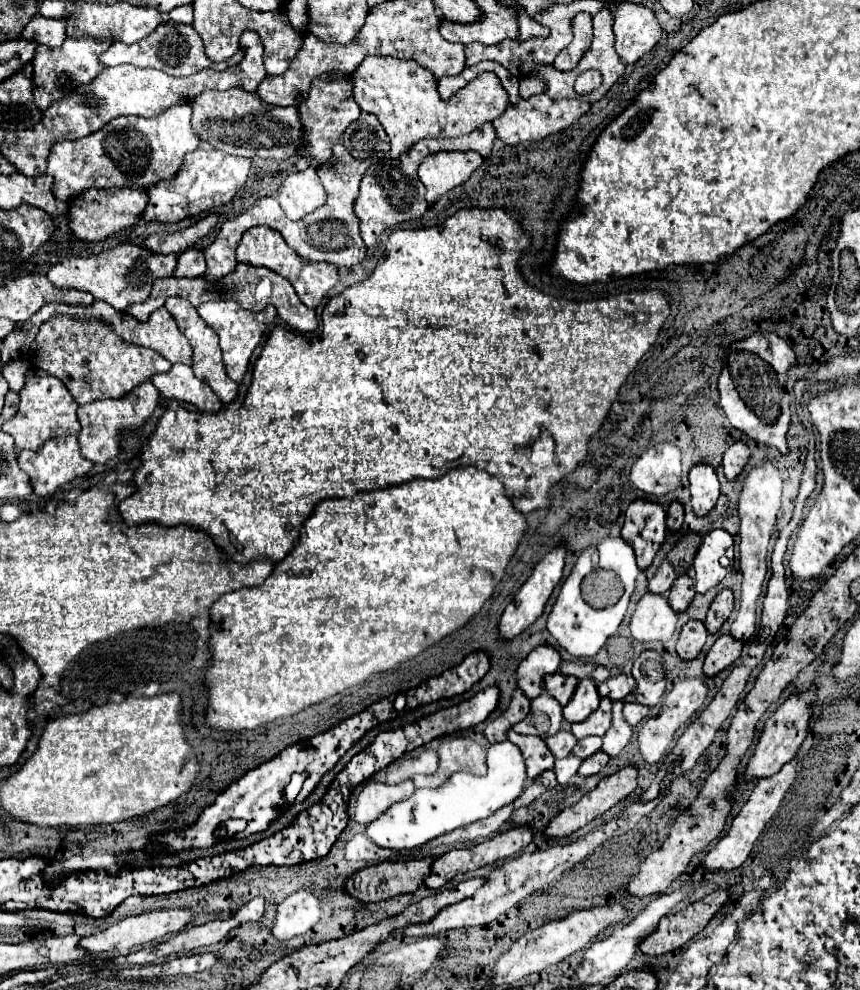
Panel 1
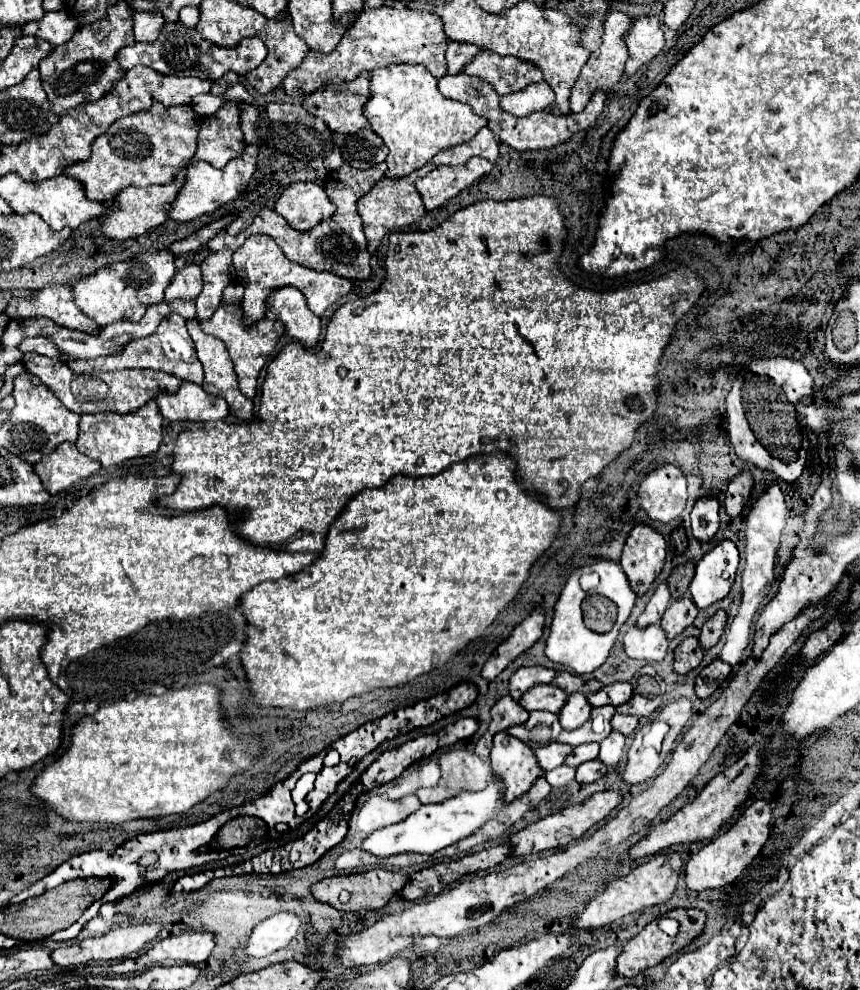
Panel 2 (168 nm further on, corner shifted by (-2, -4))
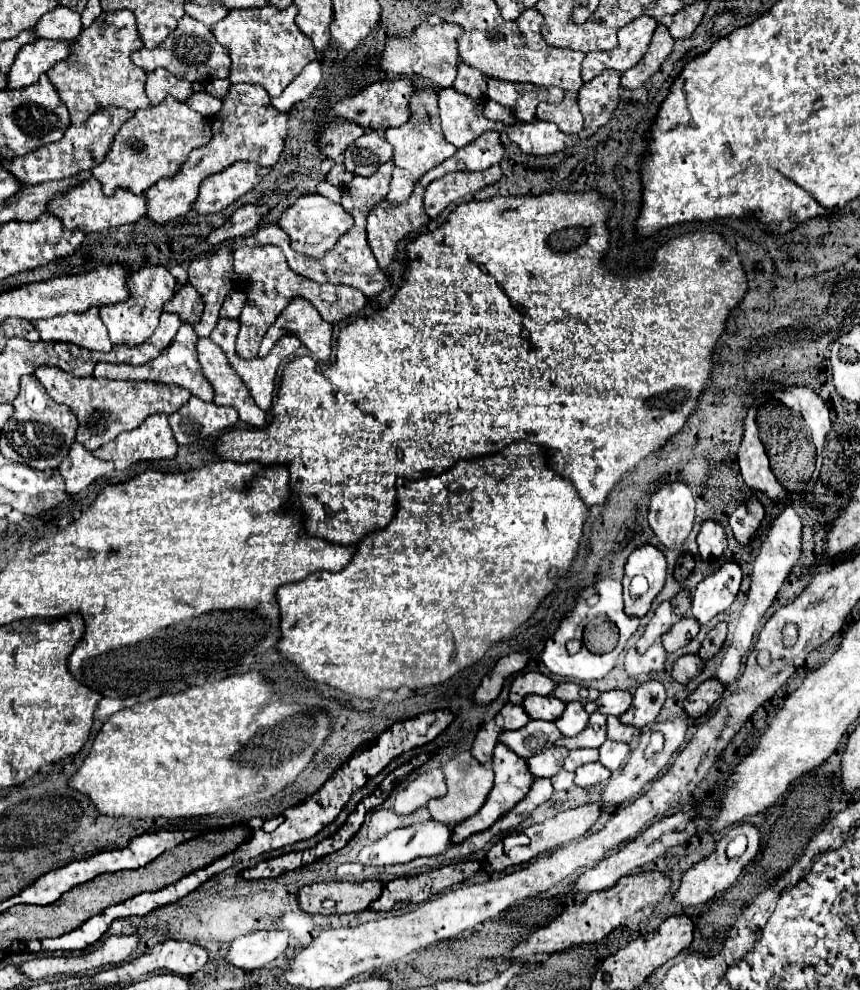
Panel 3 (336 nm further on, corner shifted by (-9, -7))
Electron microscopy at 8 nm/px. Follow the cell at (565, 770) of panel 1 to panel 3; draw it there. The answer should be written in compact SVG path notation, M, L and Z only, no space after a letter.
M562 769L558 775L552 777L552 785L554 785L556 791L564 791L564 789L572 787L574 785L574 773L568 773L568 771Z

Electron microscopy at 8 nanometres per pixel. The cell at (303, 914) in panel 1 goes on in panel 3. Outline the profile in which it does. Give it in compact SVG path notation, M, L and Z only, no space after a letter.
M256 931L236 939L228 947L228 963L242 971L254 971L280 957L288 947L284 931Z

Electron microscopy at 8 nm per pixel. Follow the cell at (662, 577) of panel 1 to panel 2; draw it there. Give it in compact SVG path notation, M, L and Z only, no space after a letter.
M661 582L661 584L657 586L655 594L651 596L645 612L639 616L637 626L649 626L649 624L653 624L653 622L659 622L661 616L663 616L663 612L665 612L665 608L671 604L671 600L673 600L673 598L671 598L671 592L669 592L667 582Z

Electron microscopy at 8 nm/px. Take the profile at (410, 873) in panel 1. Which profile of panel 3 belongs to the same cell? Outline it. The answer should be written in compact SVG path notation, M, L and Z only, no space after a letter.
M380 881L364 883L310 883L298 889L298 905L306 913L334 915L368 909L368 903L380 897Z

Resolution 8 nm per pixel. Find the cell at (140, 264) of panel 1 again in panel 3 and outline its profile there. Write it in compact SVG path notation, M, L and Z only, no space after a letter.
M142 267L130 275L130 299L124 303L114 303L114 305L104 305L100 309L100 317L110 333L110 341L114 345L142 345L152 331L158 325L158 317L162 313L162 307L166 301L174 297L174 287L176 279L170 275L166 267Z

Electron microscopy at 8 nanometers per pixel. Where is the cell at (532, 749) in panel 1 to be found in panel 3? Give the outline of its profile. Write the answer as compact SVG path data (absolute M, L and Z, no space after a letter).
M496 743L496 747L494 747L492 769L494 769L496 779L494 779L494 787L492 787L492 791L490 791L490 795L488 795L484 807L482 807L476 815L472 815L472 817L468 817L466 821L454 825L454 829L452 829L452 845L464 841L466 837L470 837L470 835L474 835L474 833L480 833L480 831L492 827L494 821L496 821L502 813L506 813L508 809L512 809L512 805L516 805L520 799L524 799L524 795L528 793L528 789L530 789L530 785L532 785L532 781L534 781L532 773L528 773L526 761L524 761L522 757L516 757L516 755L514 755L506 745L502 745L502 743Z

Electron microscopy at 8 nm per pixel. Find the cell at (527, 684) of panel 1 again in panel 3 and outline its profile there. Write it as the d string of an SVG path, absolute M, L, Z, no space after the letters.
M528 671L520 673L514 677L512 687L510 687L510 701L512 703L522 703L522 699L530 693L536 695L550 695L554 691L554 681L542 673Z

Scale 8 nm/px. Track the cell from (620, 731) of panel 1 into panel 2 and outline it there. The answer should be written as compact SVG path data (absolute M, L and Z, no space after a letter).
M611 732L603 742L601 742L601 752L599 752L599 760L605 762L607 766L615 766L621 760L623 748L625 748L625 734L621 732Z

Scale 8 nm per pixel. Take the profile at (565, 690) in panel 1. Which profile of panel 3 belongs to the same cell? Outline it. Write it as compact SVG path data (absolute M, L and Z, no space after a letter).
M528 695L522 701L524 711L530 719L544 719L544 721L556 721L560 713L564 711L564 703L552 695Z

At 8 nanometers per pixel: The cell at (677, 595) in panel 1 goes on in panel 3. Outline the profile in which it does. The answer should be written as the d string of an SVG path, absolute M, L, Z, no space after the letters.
M682 617L674 629L670 629L668 633L664 633L662 637L662 645L668 653L676 651L678 647L684 647L688 641L692 641L696 635L698 635L698 621L692 621L692 617Z

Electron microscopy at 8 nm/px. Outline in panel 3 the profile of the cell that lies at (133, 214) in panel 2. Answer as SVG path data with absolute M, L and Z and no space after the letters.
M232 85L228 95L222 99L222 109L212 121L212 141L204 147L198 147L190 153L188 161L182 165L180 173L172 179L158 181L152 189L146 191L148 199L148 217L152 223L166 223L176 217L186 215L196 197L200 183L230 167L236 161L256 161L258 165L274 165L284 151L286 135L288 135L288 119L294 115L294 109L280 113L272 107L270 95L260 85Z

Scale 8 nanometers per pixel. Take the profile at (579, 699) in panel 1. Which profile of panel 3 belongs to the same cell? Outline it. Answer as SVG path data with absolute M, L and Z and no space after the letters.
M572 701L572 703L566 705L566 709L564 709L562 715L556 719L554 725L560 729L560 733L562 733L564 737L574 737L574 735L578 735L580 731L584 731L586 723L588 723L588 713L584 711L582 703Z

